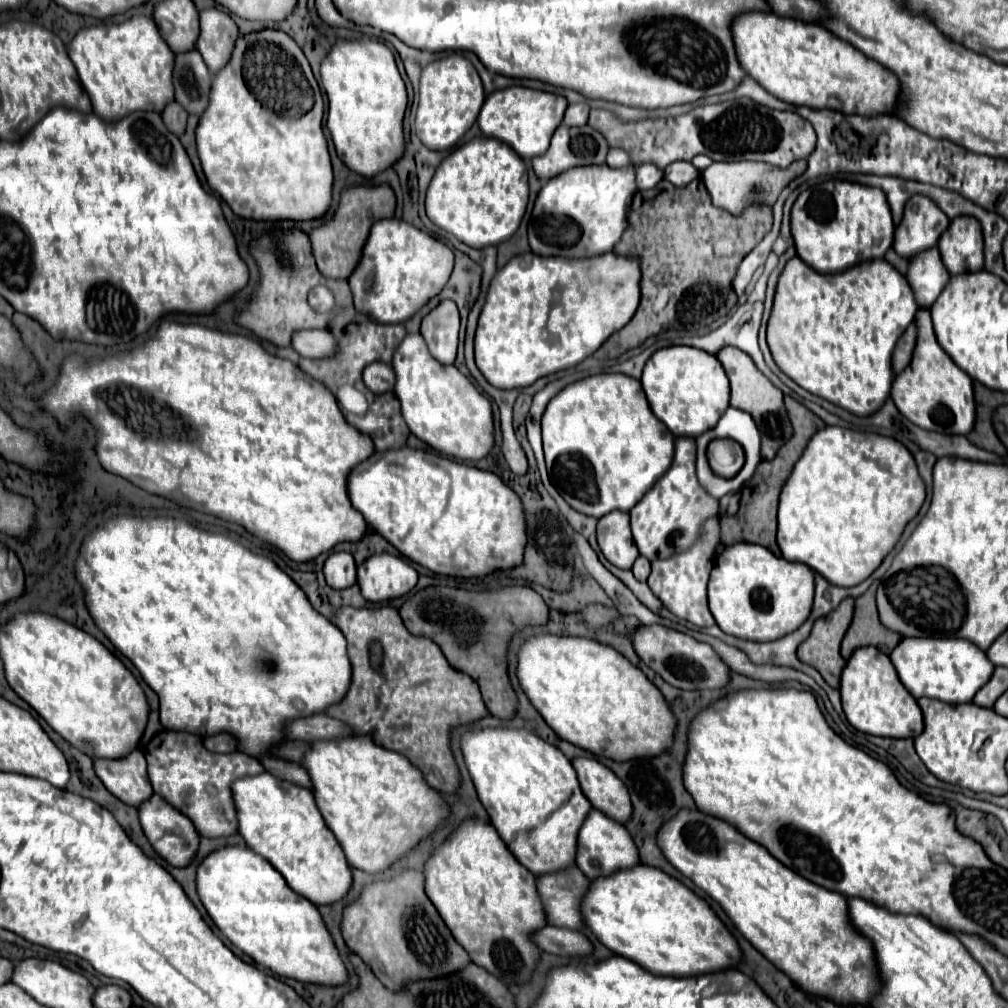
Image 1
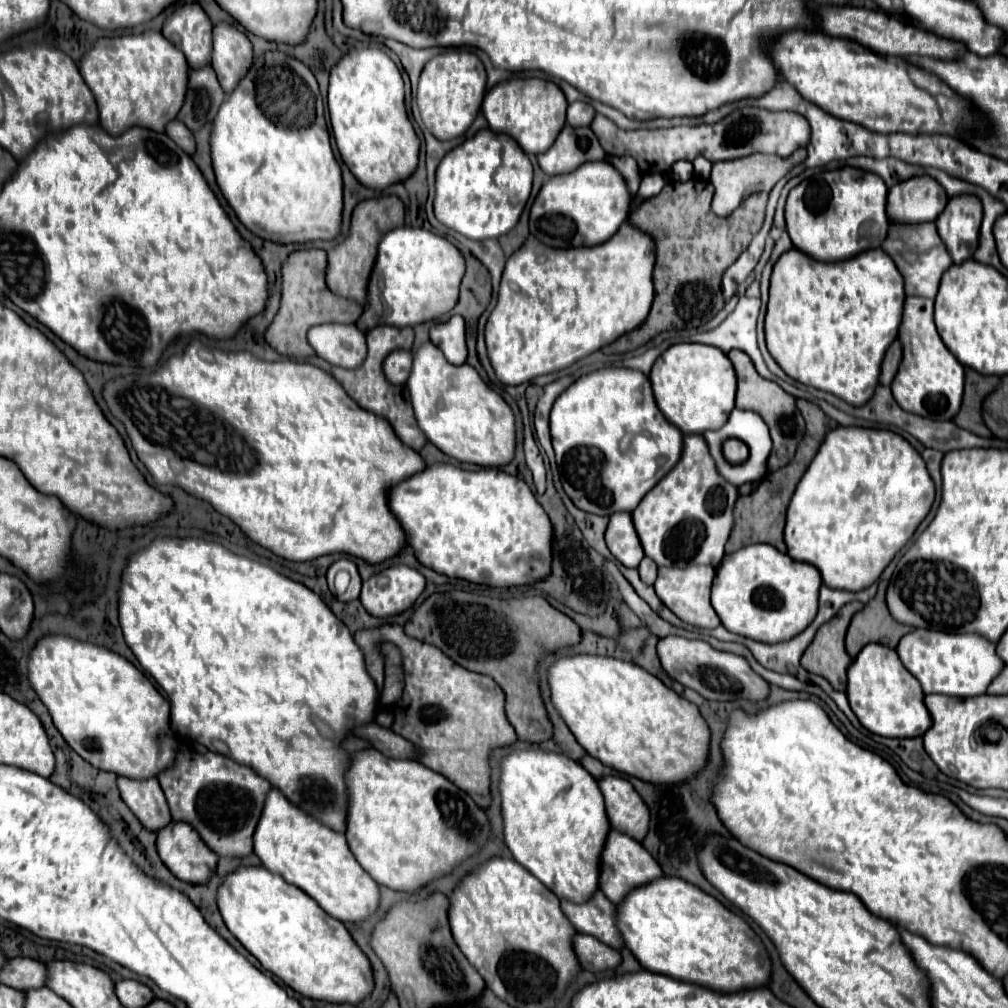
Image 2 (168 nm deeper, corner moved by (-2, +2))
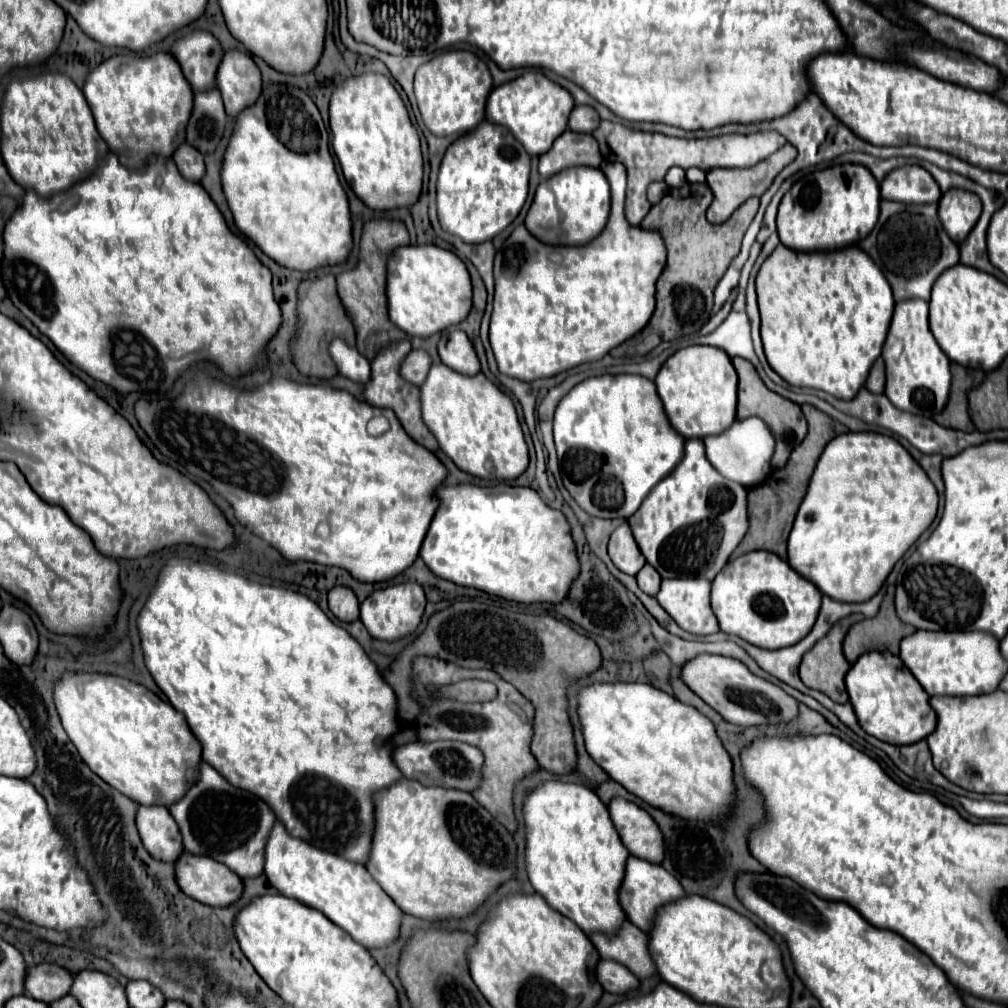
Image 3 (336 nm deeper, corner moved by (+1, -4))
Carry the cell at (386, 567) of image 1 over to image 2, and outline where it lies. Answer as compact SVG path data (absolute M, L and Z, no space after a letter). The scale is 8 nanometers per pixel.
M391 566L371 576L361 590L361 604L377 618L409 610L425 590L425 578L409 566Z

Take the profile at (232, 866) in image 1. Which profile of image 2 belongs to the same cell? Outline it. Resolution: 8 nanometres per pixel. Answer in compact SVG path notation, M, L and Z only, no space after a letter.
M239 868L217 892L221 916L231 934L285 986L311 1000L359 1004L375 988L369 958L355 944L343 922L331 918L311 896L267 868Z

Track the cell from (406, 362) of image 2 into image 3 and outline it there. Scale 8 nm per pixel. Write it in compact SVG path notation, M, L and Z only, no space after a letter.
M412 350L404 360L400 368L400 376L410 382L420 386L422 380L426 378L426 372L430 368L430 356L424 350Z

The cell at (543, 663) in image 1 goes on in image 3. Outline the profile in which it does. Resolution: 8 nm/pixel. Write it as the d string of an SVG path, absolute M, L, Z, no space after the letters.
M592 682L592 684L586 684L586 686L580 688L576 712L578 712L578 718L580 718L582 736L584 736L584 744L586 744L588 754L592 756L592 760L612 780L616 780L618 784L622 784L628 792L636 794L640 800L644 800L650 806L656 806L660 810L666 810L666 812L682 816L682 818L698 818L698 820L710 820L710 822L714 822L714 818L726 814L726 810L728 810L728 806L732 802L732 792L734 792L734 786L732 786L732 760L730 760L728 752L724 750L720 738L716 736L714 724L702 712L698 712L694 706L682 704L674 696L670 696L670 694L666 694L666 692L650 686L650 684L640 684L640 682Z

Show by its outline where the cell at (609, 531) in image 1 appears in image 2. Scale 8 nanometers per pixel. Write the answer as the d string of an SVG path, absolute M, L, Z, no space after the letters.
M615 512L609 518L607 534L605 534L607 546L611 554L629 568L637 568L643 560L643 548L637 538L637 532L633 528L633 520L629 512Z

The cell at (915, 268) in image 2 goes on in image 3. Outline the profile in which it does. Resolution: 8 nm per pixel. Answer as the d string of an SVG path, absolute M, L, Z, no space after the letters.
M882 200L878 224L864 240L860 240L860 248L880 266L884 276L890 280L896 302L910 298L930 300L930 290L936 278L944 270L958 264L958 246L942 230L936 210L936 204L916 206Z

